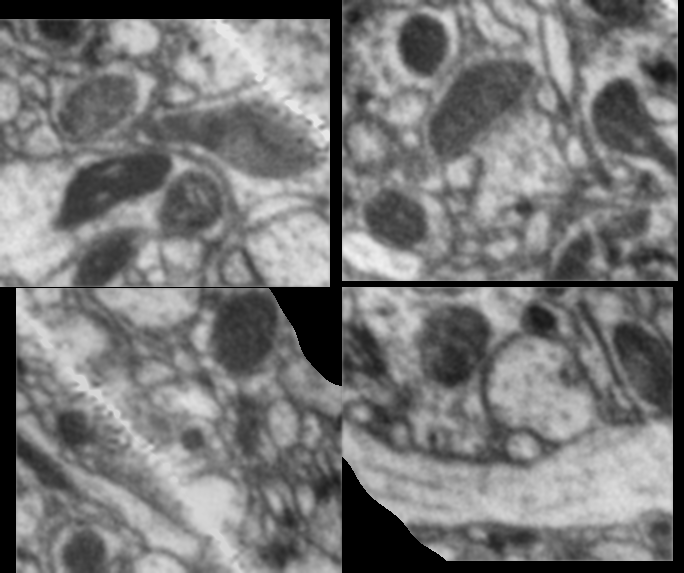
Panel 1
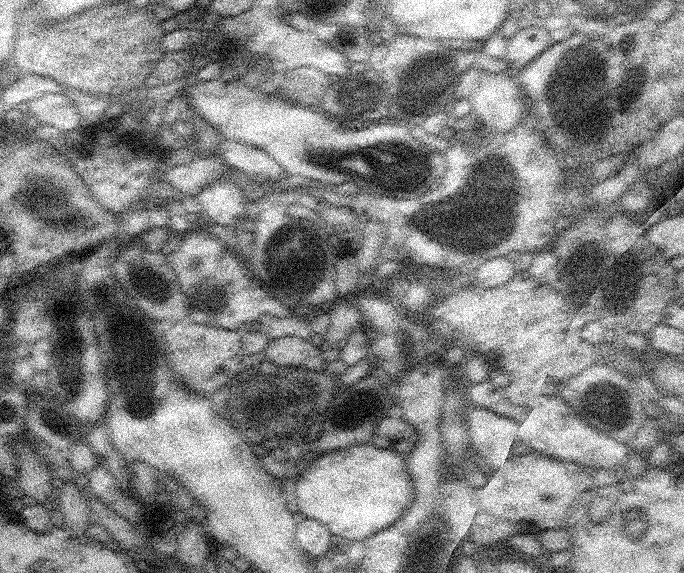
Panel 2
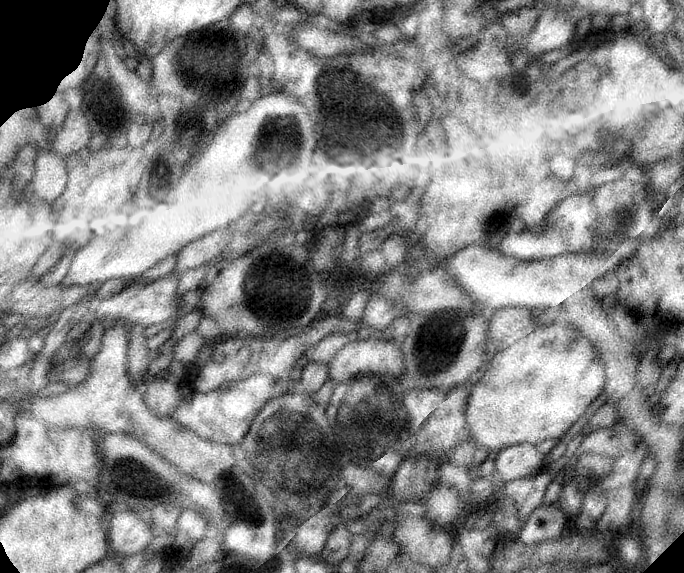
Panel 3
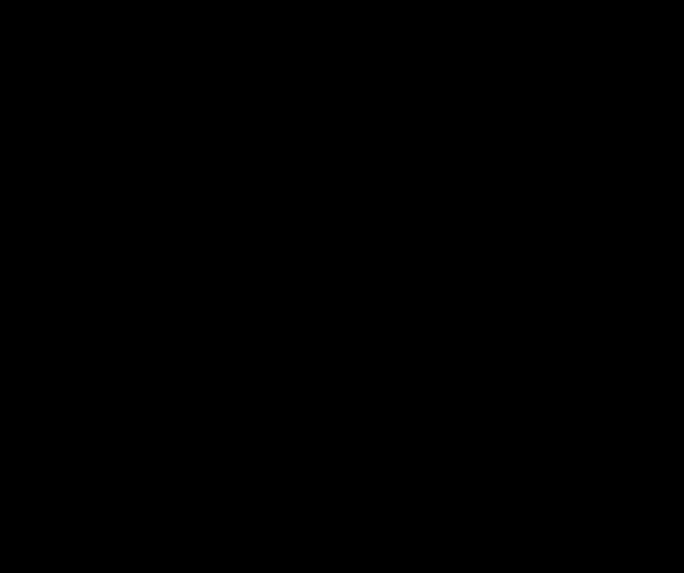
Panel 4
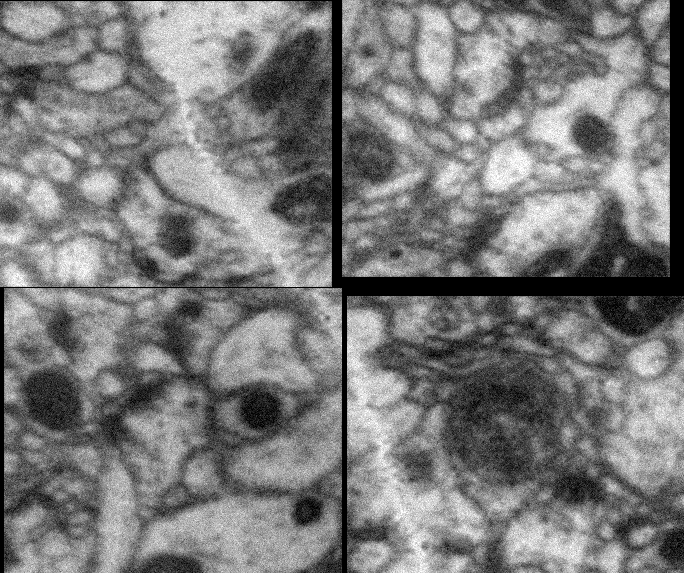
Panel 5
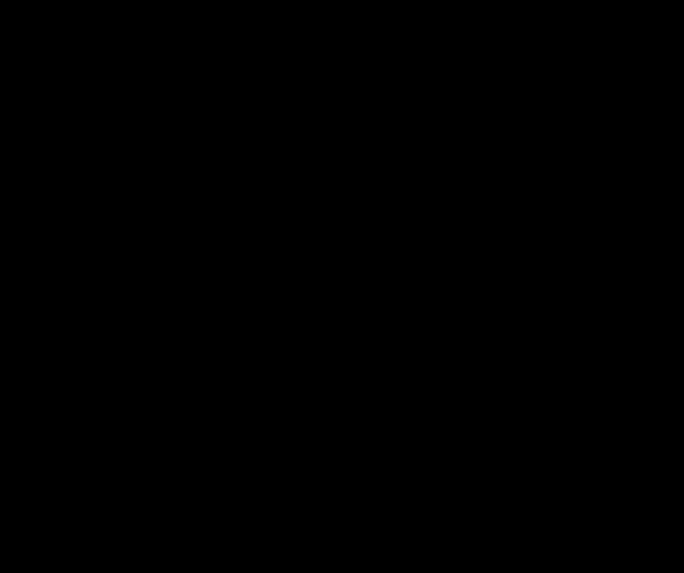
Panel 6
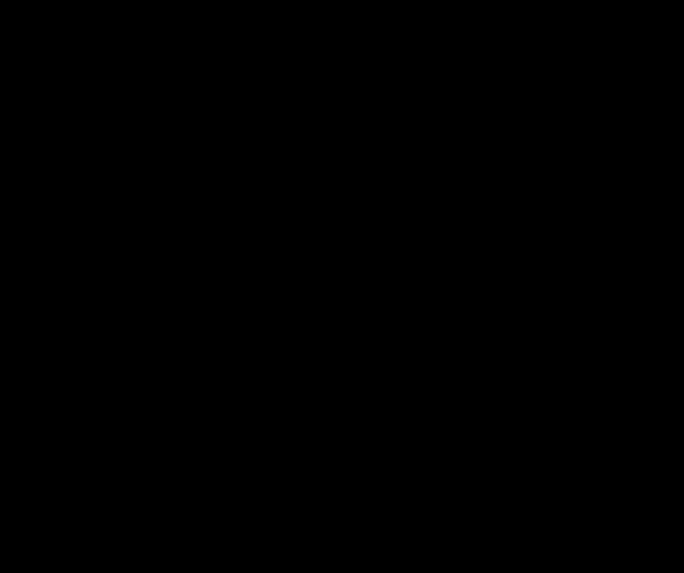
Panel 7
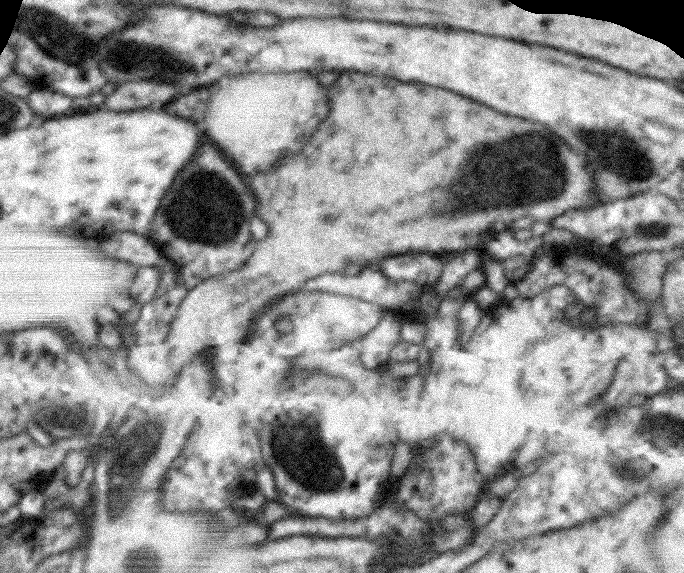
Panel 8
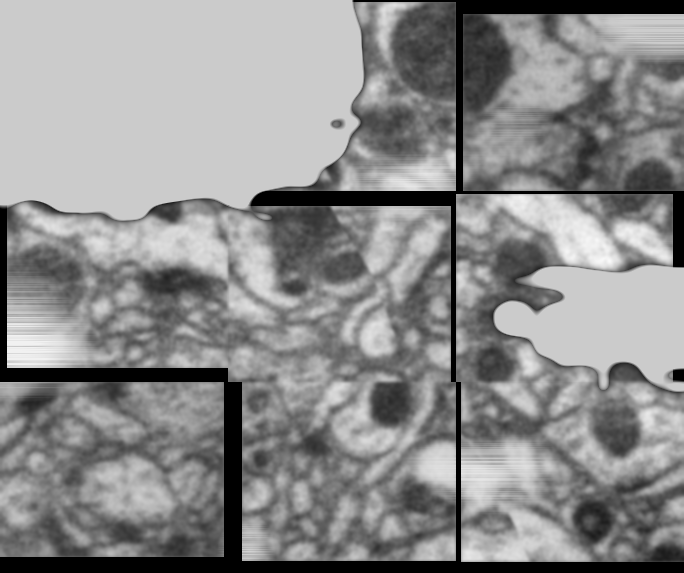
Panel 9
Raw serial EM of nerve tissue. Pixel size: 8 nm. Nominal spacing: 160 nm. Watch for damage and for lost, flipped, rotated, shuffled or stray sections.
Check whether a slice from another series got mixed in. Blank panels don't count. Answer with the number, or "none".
8

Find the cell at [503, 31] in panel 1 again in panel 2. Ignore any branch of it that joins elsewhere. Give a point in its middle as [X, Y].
[677, 237]

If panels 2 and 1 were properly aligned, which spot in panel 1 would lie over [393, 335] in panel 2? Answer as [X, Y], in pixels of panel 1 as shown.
[604, 245]

